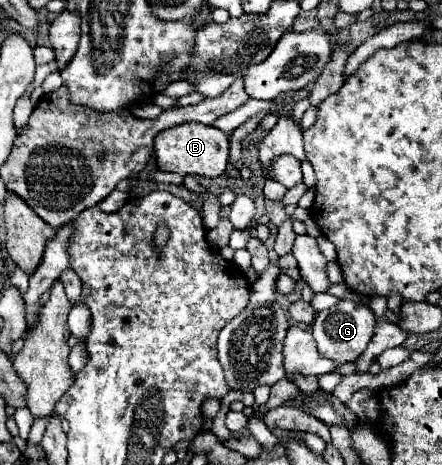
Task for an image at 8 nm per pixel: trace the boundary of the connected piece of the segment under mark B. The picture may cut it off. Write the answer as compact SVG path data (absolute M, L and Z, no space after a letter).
M186 122L182 126L174 126L160 132L154 140L154 154L158 168L164 172L176 172L180 176L192 174L192 176L216 178L222 176L228 166L228 146L230 146L228 138L222 130L198 122Z

